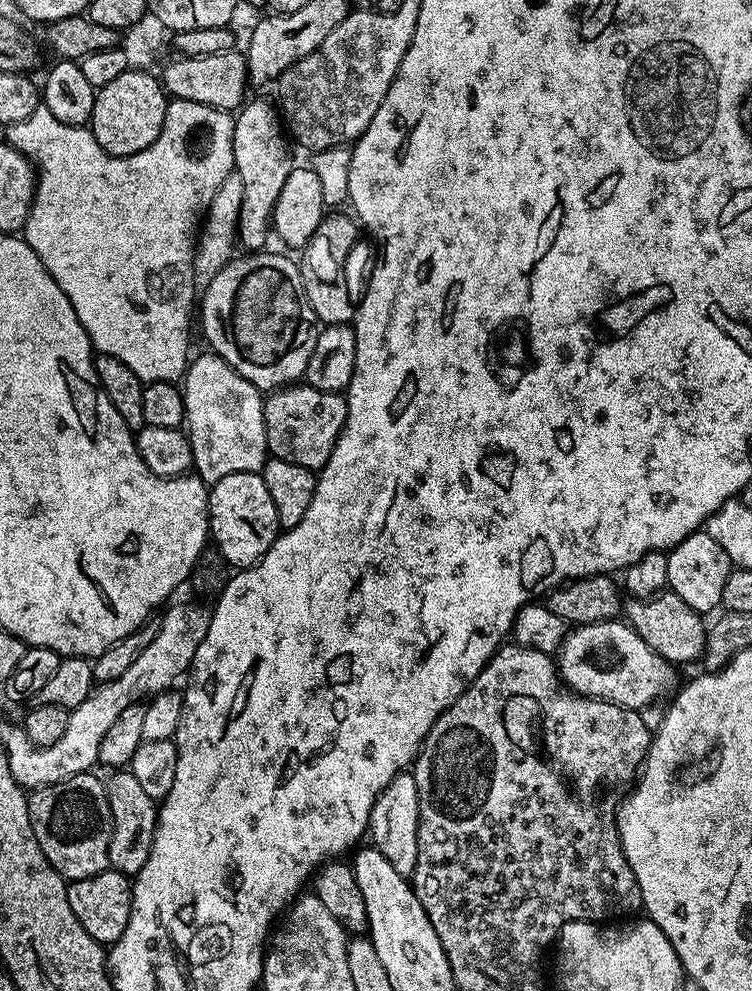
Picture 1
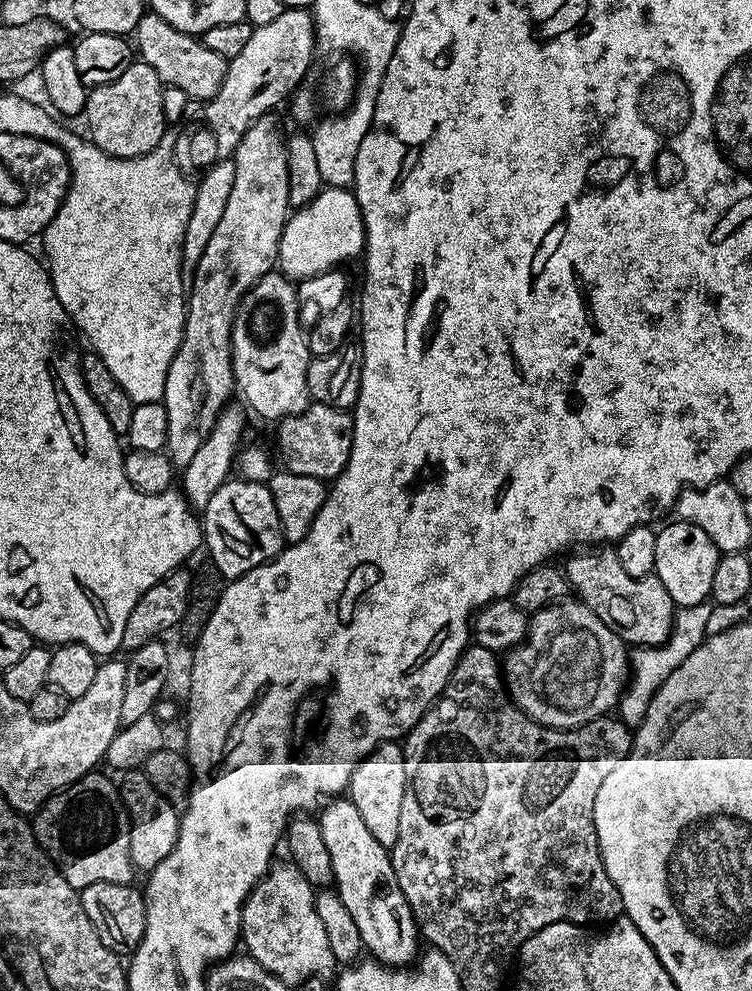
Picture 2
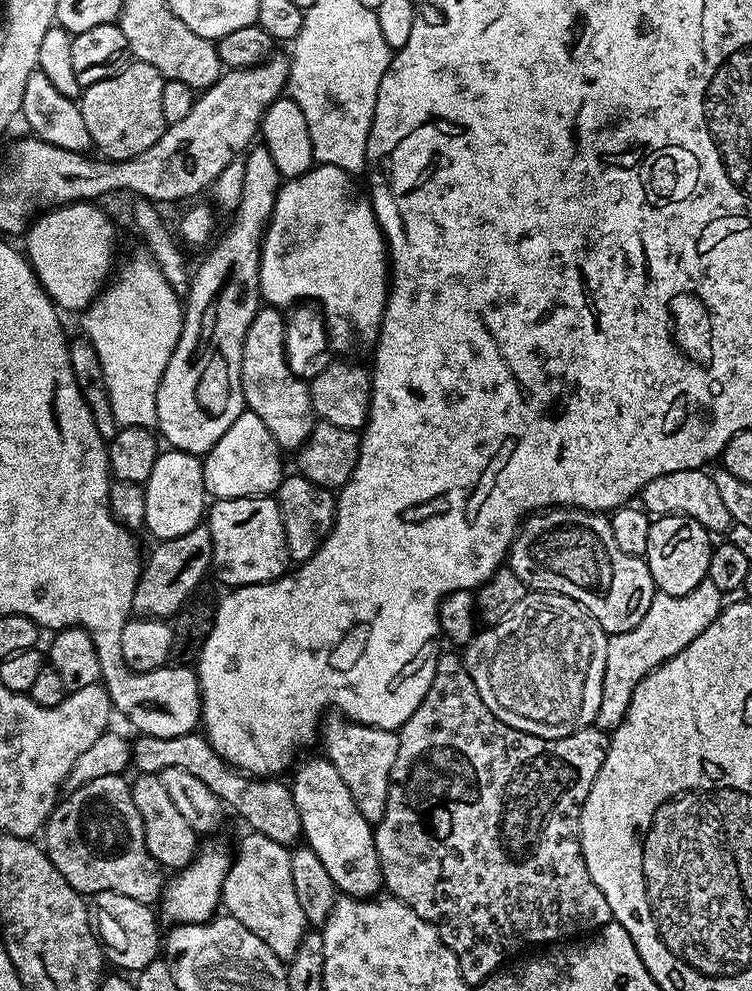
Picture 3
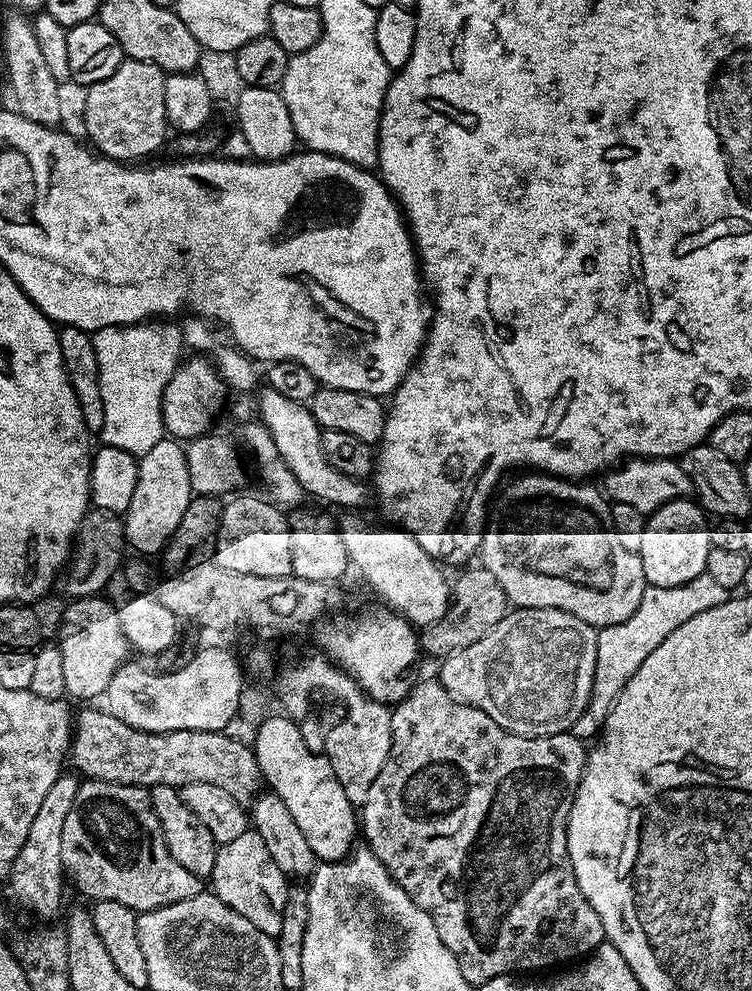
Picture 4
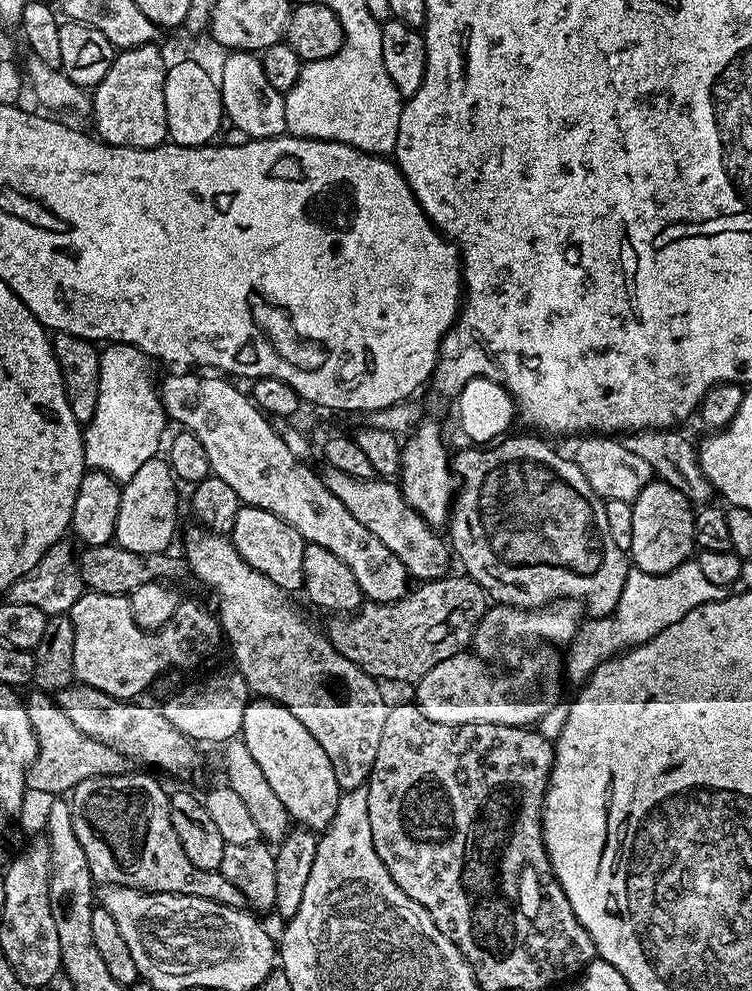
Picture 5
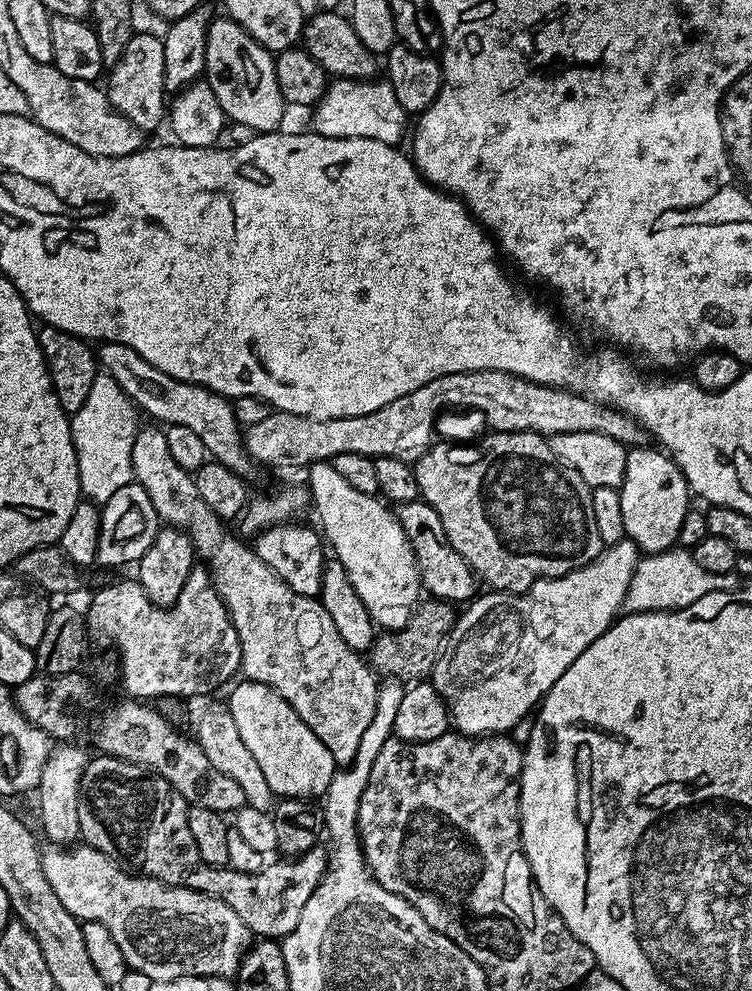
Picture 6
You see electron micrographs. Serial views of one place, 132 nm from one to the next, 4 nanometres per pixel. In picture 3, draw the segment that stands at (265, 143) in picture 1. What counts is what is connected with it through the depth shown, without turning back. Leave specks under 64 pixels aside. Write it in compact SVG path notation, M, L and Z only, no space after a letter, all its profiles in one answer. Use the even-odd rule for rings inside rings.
M263 146L249 147L243 162L246 174L242 202L231 213L232 221L224 237L211 245L212 253L191 273L189 294L183 305L184 329L158 386L156 428L163 443L199 457L214 447L246 409L240 377L244 339L250 322L262 307L260 245L264 243L264 232L282 183L270 150Z

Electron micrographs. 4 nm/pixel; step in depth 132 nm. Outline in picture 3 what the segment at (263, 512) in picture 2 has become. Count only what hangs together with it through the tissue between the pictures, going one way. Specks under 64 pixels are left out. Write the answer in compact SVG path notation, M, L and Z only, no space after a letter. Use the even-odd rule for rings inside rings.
M269 496L217 499L207 509L206 527L212 539L214 576L229 589L277 580L289 571L286 534L275 499Z

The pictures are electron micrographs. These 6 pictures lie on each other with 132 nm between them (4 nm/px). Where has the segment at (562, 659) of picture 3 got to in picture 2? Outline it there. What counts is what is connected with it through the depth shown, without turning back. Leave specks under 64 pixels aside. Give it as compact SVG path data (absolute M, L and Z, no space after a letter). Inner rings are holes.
M557 602L548 604L544 608L539 608L537 612L531 613L530 623L528 625L528 634L525 636L522 643L517 648L508 649L502 660L502 675L506 685L506 691L513 704L517 708L524 711L525 714L532 720L536 720L540 724L546 725L548 728L581 728L584 724L589 724L592 720L599 720L605 714L617 707L620 694L626 687L626 681L630 676L630 652L623 640L618 634L614 634L614 630L610 630L610 626L604 623L595 616L595 614L579 602Z

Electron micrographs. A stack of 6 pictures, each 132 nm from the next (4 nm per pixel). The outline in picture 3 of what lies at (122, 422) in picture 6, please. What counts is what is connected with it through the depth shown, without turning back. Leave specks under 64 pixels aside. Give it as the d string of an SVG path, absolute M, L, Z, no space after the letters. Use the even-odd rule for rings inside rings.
M141 255L130 257L128 264L121 266L120 277L84 309L82 332L98 350L117 425L155 429L158 386L184 329L184 309L151 255Z

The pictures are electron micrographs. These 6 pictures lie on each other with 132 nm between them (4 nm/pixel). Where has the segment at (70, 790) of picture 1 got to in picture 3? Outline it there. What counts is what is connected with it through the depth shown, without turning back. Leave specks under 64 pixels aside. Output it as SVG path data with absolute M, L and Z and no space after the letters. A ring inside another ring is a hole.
M123 775L96 778L86 782L80 789L69 791L49 814L48 822L42 829L43 836L42 847L47 852L50 862L54 862L58 874L62 874L66 882L70 882L74 891L81 894L126 894L126 898L134 898L138 902L150 905L155 905L161 899L166 872L158 862L154 862L154 858L150 858L150 850L146 850L142 814L138 814L138 806L134 806L132 785Z

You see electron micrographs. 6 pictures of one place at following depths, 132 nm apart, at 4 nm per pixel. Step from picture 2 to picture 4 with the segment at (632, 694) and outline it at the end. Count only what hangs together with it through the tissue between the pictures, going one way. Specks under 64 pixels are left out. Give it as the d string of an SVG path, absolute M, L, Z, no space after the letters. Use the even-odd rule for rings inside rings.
M702 575L686 582L682 586L648 586L642 594L642 602L638 602L638 610L626 618L626 622L618 622L614 626L606 626L596 633L596 661L594 662L594 682L590 690L590 700L586 702L584 713L574 722L572 735L588 742L599 736L618 694L634 678L638 666L650 658L653 650L658 650L682 622L690 622L698 614L706 610L714 610L714 606L722 606L730 598L730 589L722 586L714 578Z

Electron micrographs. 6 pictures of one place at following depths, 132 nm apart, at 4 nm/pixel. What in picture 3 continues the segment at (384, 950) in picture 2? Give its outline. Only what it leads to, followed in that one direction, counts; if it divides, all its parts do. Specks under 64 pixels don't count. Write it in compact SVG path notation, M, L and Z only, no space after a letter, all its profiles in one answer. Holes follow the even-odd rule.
M327 758L308 760L298 768L291 773L290 787L294 794L294 806L298 806L298 814L302 818L303 839L307 847L322 858L322 866L326 866L330 878L334 878L337 889L343 895L375 897L381 891L384 879L378 862L373 825L358 814L358 806L354 806L354 798L350 798L350 790L346 790L342 774L334 770Z

